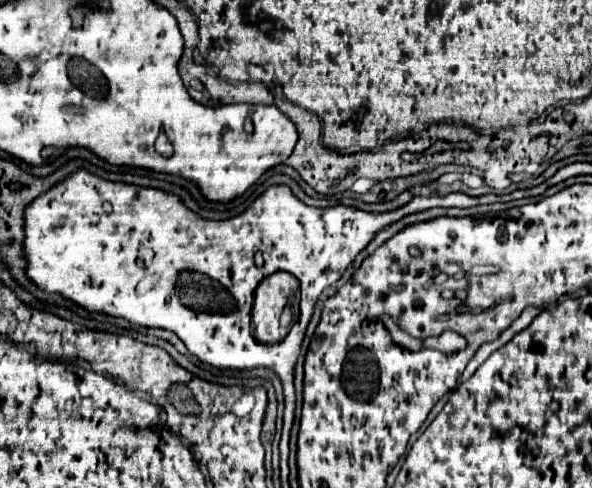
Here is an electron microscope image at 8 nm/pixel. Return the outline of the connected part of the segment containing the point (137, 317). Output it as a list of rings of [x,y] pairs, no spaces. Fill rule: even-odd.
[[[81,167],[75,173],[67,175],[63,181],[59,181],[57,185],[53,185],[51,189],[43,191],[25,207],[23,211],[23,221],[25,221],[23,249],[27,261],[25,275],[41,291],[49,295],[63,295],[91,313],[107,313],[111,317],[121,317],[135,325],[161,327],[173,331],[187,345],[189,353],[193,353],[203,363],[209,363],[213,367],[219,369],[267,367],[275,371],[285,391],[285,417],[283,417],[283,433],[281,433],[279,447],[287,447],[287,455],[289,455],[289,433],[295,419],[293,369],[297,363],[297,355],[301,349],[307,323],[313,315],[313,305],[321,295],[321,291],[339,279],[339,275],[347,269],[347,265],[355,259],[355,255],[375,237],[379,229],[409,213],[423,211],[429,207],[473,207],[481,203],[511,201],[517,197],[531,197],[531,195],[537,195],[537,187],[519,189],[509,195],[481,195],[481,197],[469,197],[465,193],[449,193],[443,197],[413,197],[407,205],[399,209],[385,211],[385,213],[367,213],[343,205],[331,209],[317,209],[317,207],[309,209],[309,205],[301,203],[287,185],[273,185],[263,195],[259,195],[241,215],[225,221],[211,221],[199,217],[173,193],[167,193],[163,189],[153,189],[153,187],[107,181]],[[103,201],[109,201],[113,205],[111,215],[103,215],[101,211]],[[179,269],[199,269],[201,273],[191,271],[191,277],[187,277],[183,275],[185,271],[179,273]],[[275,271],[289,271],[299,279],[303,287],[303,319],[299,319],[291,327],[289,335],[283,341],[273,345],[263,345],[249,331],[251,303],[253,303],[255,287],[261,283],[261,279],[265,279]],[[223,287],[231,295],[231,301],[223,301]],[[219,301],[221,301],[221,311],[195,311],[195,309],[219,309]]]

